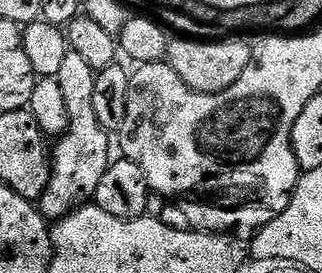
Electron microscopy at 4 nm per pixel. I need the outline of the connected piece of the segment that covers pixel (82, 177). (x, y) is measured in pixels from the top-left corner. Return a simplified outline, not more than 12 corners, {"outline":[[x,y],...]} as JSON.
{"outline":[[71,51],[56,78],[69,130],[51,149],[46,219],[90,204],[111,160],[97,75]]}

